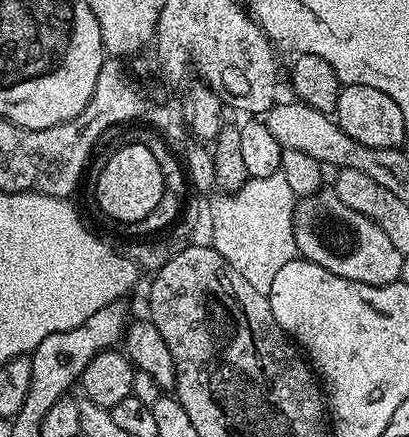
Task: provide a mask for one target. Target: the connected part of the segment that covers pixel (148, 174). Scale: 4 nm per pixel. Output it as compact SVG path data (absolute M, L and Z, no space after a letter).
M133 140L127 141L127 146L122 146L106 163L102 166L102 171L98 174L98 179L94 182L94 198L98 201L98 206L110 218L115 218L119 224L135 222L136 220L144 220L144 216L148 216L148 212L152 212L152 208L156 208L156 204L160 204L163 194L167 193L164 184L164 176L160 172L160 164L156 164L152 152L148 152L148 148L144 148L144 144Z

